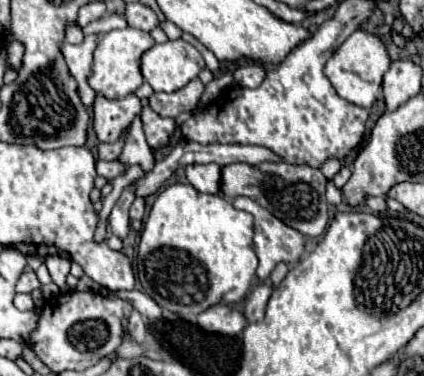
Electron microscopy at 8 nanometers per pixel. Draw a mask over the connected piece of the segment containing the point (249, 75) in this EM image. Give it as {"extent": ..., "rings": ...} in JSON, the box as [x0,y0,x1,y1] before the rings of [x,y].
{"extent":[232,62,264,88],"rings":[[[248,62],[244,66],[240,66],[238,70],[232,72],[232,78],[234,78],[234,84],[236,86],[246,86],[246,88],[254,88],[254,86],[260,86],[262,80],[264,80],[264,68],[260,64],[254,64],[254,62]]]}

